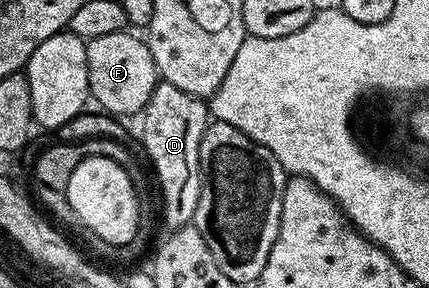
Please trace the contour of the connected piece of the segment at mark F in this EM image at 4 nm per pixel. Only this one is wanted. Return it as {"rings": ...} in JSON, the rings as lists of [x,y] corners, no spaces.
{"rings":[[[127,30],[116,34],[104,34],[86,45],[88,58],[88,82],[93,103],[101,111],[115,117],[127,118],[135,112],[141,113],[152,98],[154,87],[160,82],[152,54],[141,35]]]}

